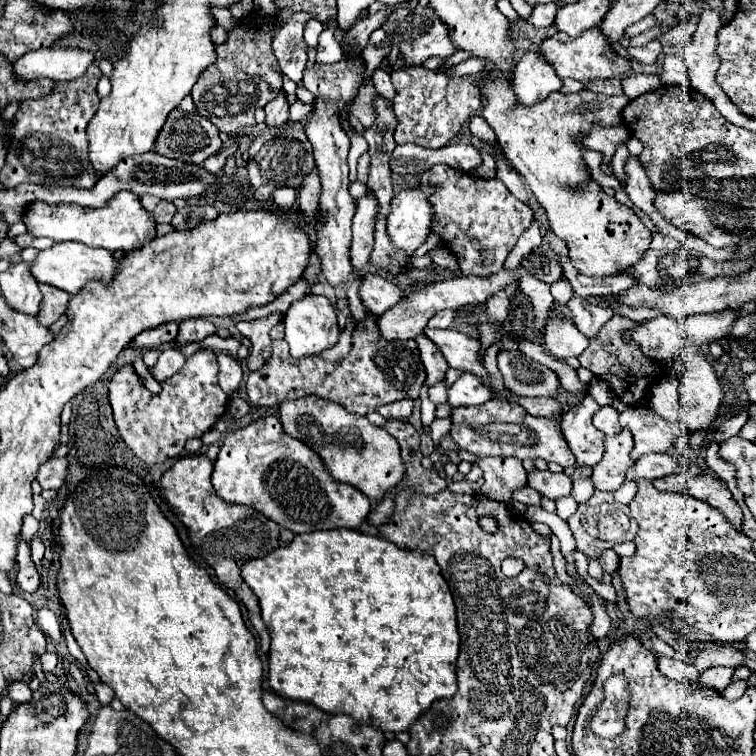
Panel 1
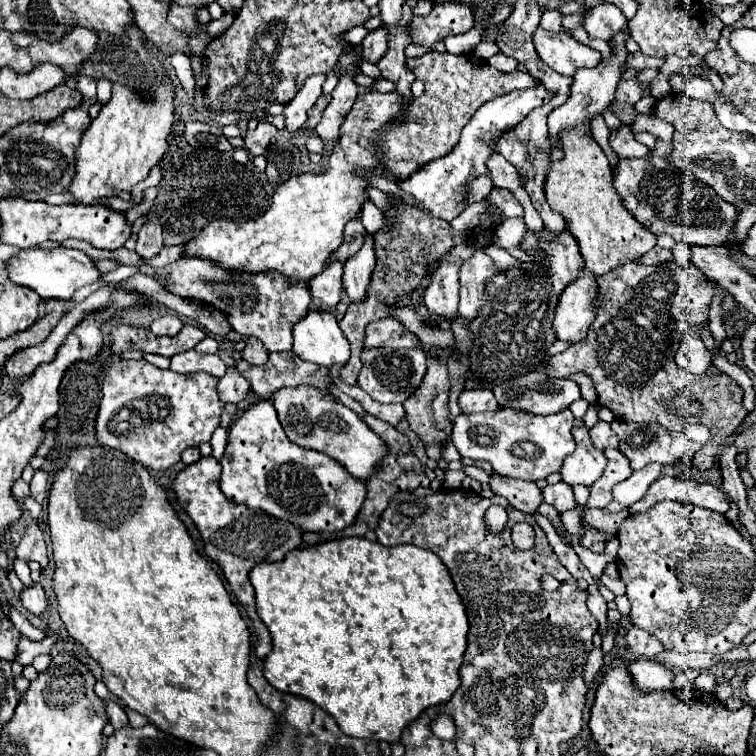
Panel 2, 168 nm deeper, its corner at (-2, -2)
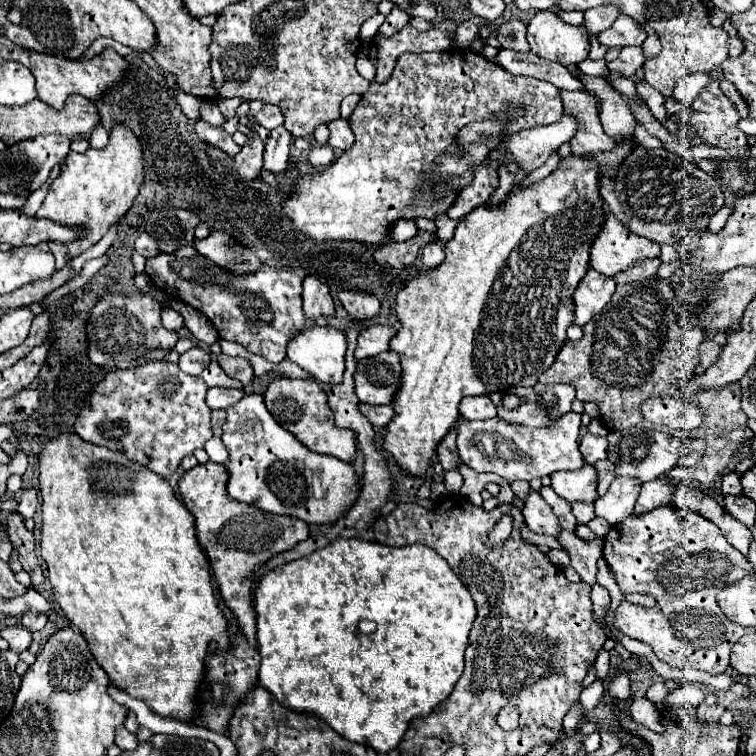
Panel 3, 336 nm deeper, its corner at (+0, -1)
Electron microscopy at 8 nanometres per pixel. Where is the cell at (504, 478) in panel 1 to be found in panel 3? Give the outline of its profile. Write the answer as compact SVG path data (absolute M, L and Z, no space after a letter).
M530 491L526 505L522 509L522 515L526 519L526 525L542 535L552 535L558 539L558 531L560 531L560 523L558 517L554 515L554 511L546 505L546 501L536 493Z

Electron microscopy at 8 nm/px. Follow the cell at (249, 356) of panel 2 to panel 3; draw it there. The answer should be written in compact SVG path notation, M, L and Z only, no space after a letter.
M218 355L218 363L226 371L226 375L238 379L242 383L242 387L252 385L254 371L252 371L250 361L244 361L242 357L226 357L226 361L220 361L220 355Z

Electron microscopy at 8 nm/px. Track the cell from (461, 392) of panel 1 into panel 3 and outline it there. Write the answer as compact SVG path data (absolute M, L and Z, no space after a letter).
M484 395L484 397L466 397L460 403L460 415L466 421L474 419L492 419L496 415L494 403Z

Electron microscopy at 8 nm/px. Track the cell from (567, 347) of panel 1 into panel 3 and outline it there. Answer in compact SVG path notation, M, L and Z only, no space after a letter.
M590 267L588 273L582 277L578 289L574 291L574 303L576 303L574 323L578 323L580 327L586 325L598 311L602 311L602 307L610 301L614 291L616 291L614 279L604 277Z

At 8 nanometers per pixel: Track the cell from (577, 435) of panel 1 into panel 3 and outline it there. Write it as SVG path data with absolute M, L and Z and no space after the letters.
M584 465L580 471L558 471L552 477L552 489L568 503L592 503L596 495L596 469Z

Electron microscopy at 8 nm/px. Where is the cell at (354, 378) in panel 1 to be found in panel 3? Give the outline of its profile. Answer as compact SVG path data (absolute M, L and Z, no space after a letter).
M384 351L376 357L358 361L356 367L356 397L362 403L390 403L400 383L400 361L394 351Z

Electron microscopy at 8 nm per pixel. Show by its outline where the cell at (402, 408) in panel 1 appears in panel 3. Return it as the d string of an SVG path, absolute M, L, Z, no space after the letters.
M360 403L359 409L366 419L370 419L370 423L374 425L374 427L384 427L390 419L392 419L392 415L394 415L394 411L392 411L392 407L390 405L369 405L366 403Z

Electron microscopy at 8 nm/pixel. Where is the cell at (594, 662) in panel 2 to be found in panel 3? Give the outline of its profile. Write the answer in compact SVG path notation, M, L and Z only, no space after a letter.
M576 701L574 705L572 705L572 709L566 713L566 717L564 717L564 723L562 723L562 735L568 735L568 733L572 733L578 725L580 725L580 721L582 721L582 709L580 709L580 703Z

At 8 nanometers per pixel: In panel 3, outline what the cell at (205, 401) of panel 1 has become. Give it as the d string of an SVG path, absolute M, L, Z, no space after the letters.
M158 361L148 363L138 369L118 369L104 375L104 379L94 387L86 405L74 421L74 431L80 439L108 447L112 451L122 451L130 461L146 465L150 471L170 477L186 455L192 455L194 449L202 449L204 443L212 437L210 429L210 407L206 405L206 383L202 377L190 377L178 369L174 363Z

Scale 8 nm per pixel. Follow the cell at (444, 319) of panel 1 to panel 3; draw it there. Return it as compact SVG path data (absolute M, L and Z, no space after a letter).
M434 241L434 243L428 243L422 251L422 263L424 267L436 267L440 265L444 259L444 245L440 241Z

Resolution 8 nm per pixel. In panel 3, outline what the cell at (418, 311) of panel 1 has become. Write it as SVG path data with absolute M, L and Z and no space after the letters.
M370 325L370 327L362 329L358 335L354 357L360 361L360 359L374 357L374 355L386 351L388 343L394 335L396 335L396 329L390 325Z

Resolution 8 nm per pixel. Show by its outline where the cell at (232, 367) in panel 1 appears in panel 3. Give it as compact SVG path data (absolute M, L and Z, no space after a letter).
M212 387L212 389L208 389L206 405L210 405L210 409L226 409L226 407L234 405L236 401L240 401L242 397L244 397L244 391L242 389Z

